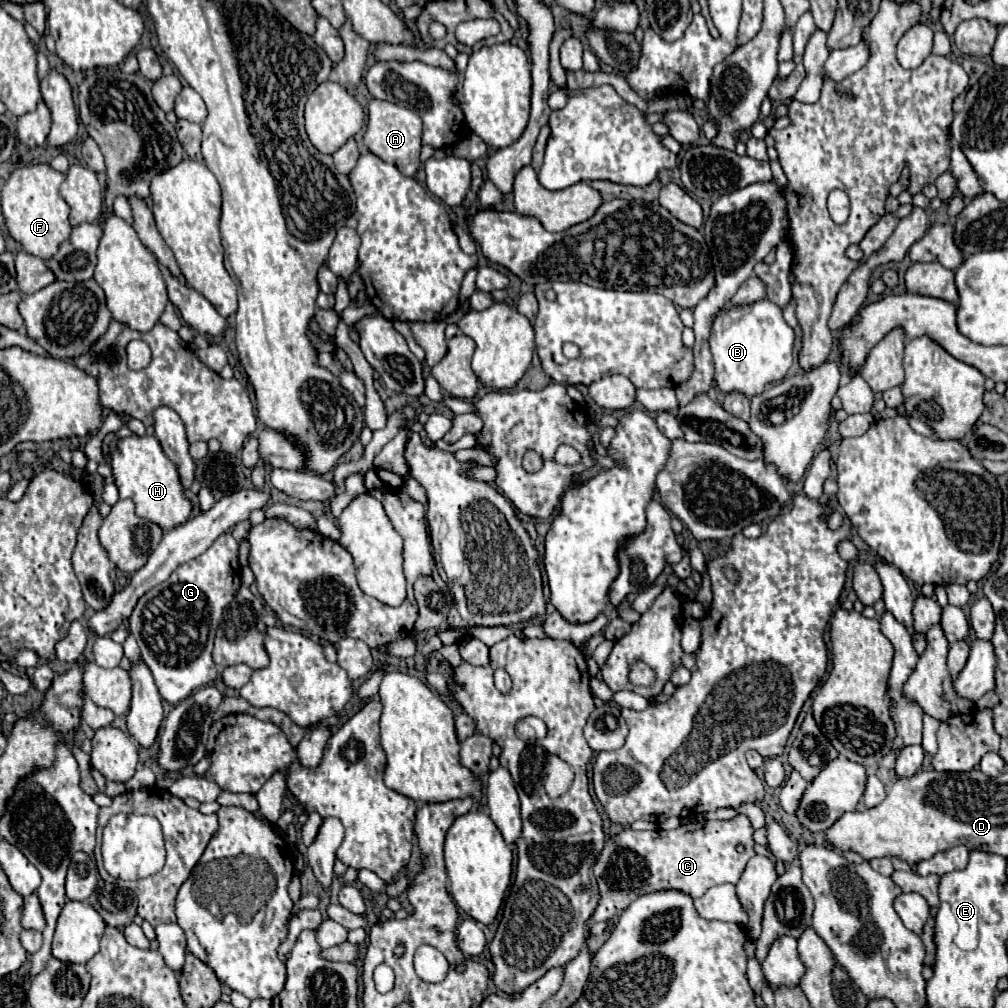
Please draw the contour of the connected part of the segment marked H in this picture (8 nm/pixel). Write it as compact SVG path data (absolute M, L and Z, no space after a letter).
M156 436L122 438L112 452L112 474L116 478L114 484L120 492L120 498L134 500L136 514L140 518L158 524L162 530L176 528L190 518L194 502L186 496L180 472L176 464L164 454Z

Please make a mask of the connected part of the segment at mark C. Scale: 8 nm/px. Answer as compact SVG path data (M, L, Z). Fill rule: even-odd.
M738 814L732 820L706 820L706 826L700 824L682 824L676 830L652 830L652 832L636 832L632 828L626 828L624 832L612 836L606 844L604 850L600 852L596 864L594 864L594 876L598 882L600 890L600 902L594 910L594 914L588 920L588 928L594 926L600 920L610 920L622 910L630 906L638 896L650 894L650 892L662 892L662 890L680 890L692 898L702 896L710 886L716 884L736 884L744 872L746 862L754 856L754 840L752 840L752 826L750 820L742 814ZM736 844L744 844L746 852L740 854L736 852Z

